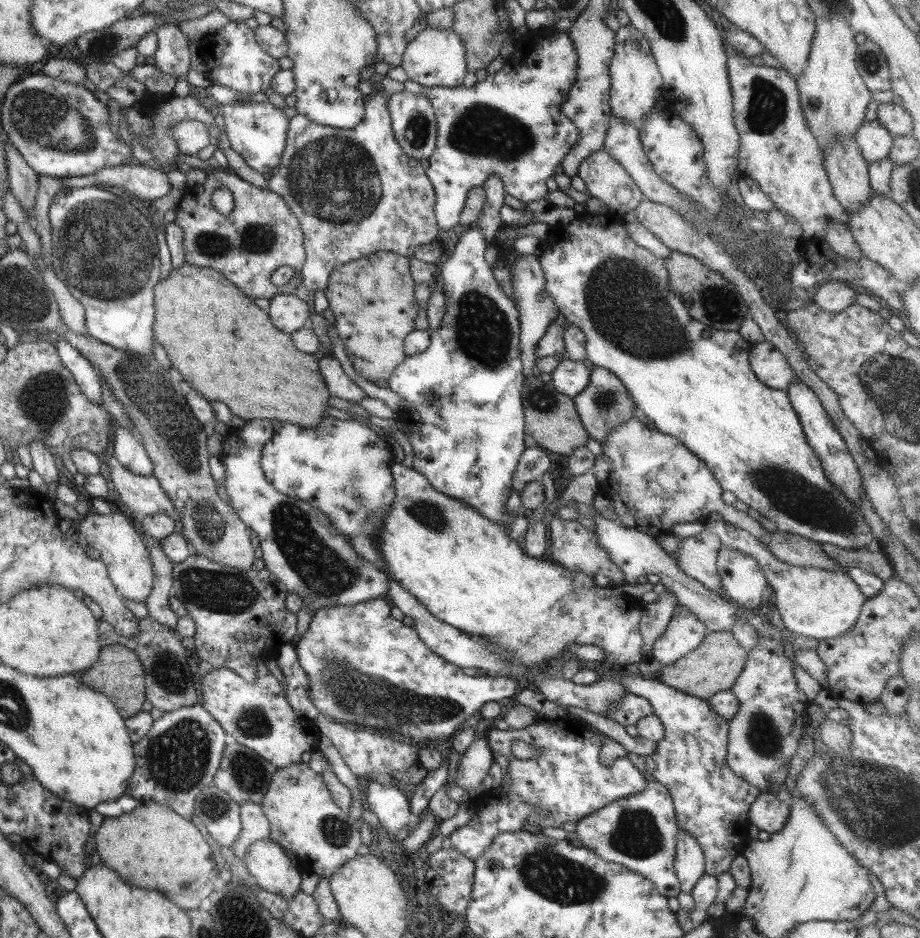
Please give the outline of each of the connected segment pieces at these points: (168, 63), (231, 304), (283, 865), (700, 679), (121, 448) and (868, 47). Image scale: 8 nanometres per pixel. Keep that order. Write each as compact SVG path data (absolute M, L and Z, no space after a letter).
M162 24L157 28L157 49L154 66L172 76L182 76L190 70L189 38L176 24Z
M187 261L178 266L176 270L172 268L167 278L161 280L154 288L154 306L155 306L155 320L153 326L153 337L156 339L167 352L170 364L173 368L182 374L182 378L196 388L204 398L208 400L220 400L224 402L238 418L251 421L256 418L266 420L282 420L282 422L292 422L292 424L316 428L322 420L326 417L324 410L329 407L328 398L330 398L330 391L328 391L326 382L319 369L318 359L314 355L300 352L296 350L296 346L292 342L291 336L284 331L278 330L272 324L269 314L260 309L248 295L245 295L233 282L230 282L225 276L216 270L202 268L188 264Z
M272 839L252 843L244 855L244 864L258 887L286 899L300 891L302 877L292 866L288 852Z
M708 632L700 646L692 650L692 653L680 658L676 664L663 666L660 681L672 688L677 688L684 694L696 695L696 698L708 700L717 692L731 690L742 669L746 666L748 656L749 654L740 647L732 632Z
M122 426L116 427L114 432L113 455L118 458L120 464L138 476L153 475L152 461L140 436L130 428L122 428Z
M867 39L856 50L856 69L870 92L891 90L892 81L888 61L884 51L876 43Z

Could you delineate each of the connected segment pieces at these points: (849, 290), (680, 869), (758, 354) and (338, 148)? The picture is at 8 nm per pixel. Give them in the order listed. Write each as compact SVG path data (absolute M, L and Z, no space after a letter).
M834 281L813 290L811 299L826 312L839 313L855 302L858 291L843 281Z
M679 829L674 869L680 881L681 891L691 893L705 873L705 854L700 843L688 833Z
M756 343L750 350L750 368L766 386L785 390L794 381L794 371L788 359L771 343Z
M381 88L374 91L364 102L365 114L362 121L351 130L332 129L329 126L318 125L302 115L290 118L286 149L282 156L281 165L269 175L273 182L268 181L268 190L282 197L282 200L286 202L290 210L297 216L303 230L303 246L305 247L306 260L300 271L302 271L303 276L302 285L306 286L308 290L313 290L314 292L316 290L325 291L328 286L330 273L338 265L358 260L379 251L392 252L393 254L400 254L410 258L414 256L418 246L429 245L438 241L440 228L434 214L436 198L434 187L425 174L425 169L421 166L420 160L409 157L395 140L390 112L388 111L388 96L389 94L385 93Z

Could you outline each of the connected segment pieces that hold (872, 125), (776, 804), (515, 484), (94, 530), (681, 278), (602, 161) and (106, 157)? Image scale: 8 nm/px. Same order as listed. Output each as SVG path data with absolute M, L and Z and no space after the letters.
M874 120L865 121L855 133L855 138L862 157L870 164L889 157L894 137L878 120Z
M771 792L760 793L750 804L748 818L760 831L776 834L784 828L790 816L790 800L782 801Z
M540 446L526 447L512 474L512 488L521 493L529 482L541 480L550 468L550 458Z
M118 512L86 515L78 520L73 533L84 536L88 544L100 552L100 559L106 565L110 581L121 597L136 603L146 603L154 587L153 566L148 547L134 518L126 518Z
M672 251L670 256L664 259L664 267L668 269L671 289L676 296L681 298L691 317L698 322L703 322L716 330L736 330L738 332L742 322L750 317L748 305L742 300L742 294L736 290L732 282L724 278L724 274L714 272L696 258L677 251Z
M603 149L588 155L580 164L577 175L587 188L587 193L598 198L621 218L644 200L642 191L632 181L628 172L610 153Z
M46 73L29 74L10 86L1 108L1 124L4 135L8 136L9 142L13 143L38 176L58 179L89 176L102 168L136 161L132 156L132 148L123 140L115 138L110 130L108 107L87 86L65 82Z

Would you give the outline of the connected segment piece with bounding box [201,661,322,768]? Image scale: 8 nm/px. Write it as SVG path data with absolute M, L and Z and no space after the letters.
M264 661L258 662L256 675L258 678L250 684L234 670L213 668L201 678L204 709L223 727L228 738L254 750L276 768L302 762L302 754L315 750L322 735L312 720L296 714L288 702L287 690Z

